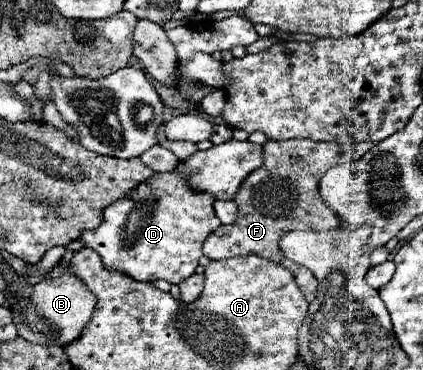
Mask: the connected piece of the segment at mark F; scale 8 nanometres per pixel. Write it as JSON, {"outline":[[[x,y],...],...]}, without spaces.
{"outline":[[[288,139],[288,141],[266,141],[264,143],[264,165],[244,179],[234,201],[238,205],[238,219],[232,225],[220,225],[206,241],[204,255],[212,261],[232,259],[240,255],[260,255],[286,267],[296,279],[298,289],[304,293],[306,301],[316,297],[316,277],[308,275],[308,269],[292,263],[278,247],[284,233],[292,229],[306,231],[328,231],[338,225],[338,217],[324,205],[318,193],[318,183],[322,175],[340,163],[356,161],[368,153],[372,143],[352,143],[344,145],[338,141],[310,141],[310,139]]]}

